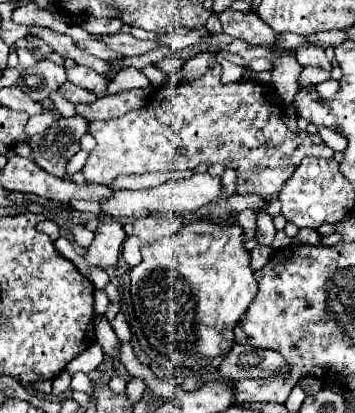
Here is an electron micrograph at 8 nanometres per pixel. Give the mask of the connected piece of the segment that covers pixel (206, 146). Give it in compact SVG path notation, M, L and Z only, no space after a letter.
M213 61L209 63L209 69L201 79L191 83L167 85L141 109L129 111L123 117L89 123L89 133L95 137L97 147L89 153L89 159L83 167L85 179L89 183L109 183L117 175L141 175L147 171L185 171L199 163L221 163L237 171L237 193L255 193L265 201L271 201L277 199L283 183L292 175L303 157L333 157L333 151L323 143L319 133L293 133L287 129L281 119L281 109L275 103L275 91L269 85L263 85L255 79L221 83L219 73L221 65Z

